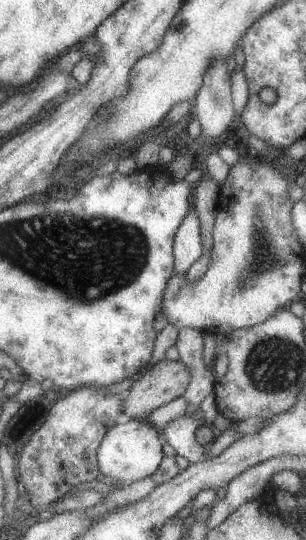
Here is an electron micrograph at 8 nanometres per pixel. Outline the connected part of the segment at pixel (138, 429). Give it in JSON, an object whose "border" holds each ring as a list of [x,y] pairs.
{"border":[[[130,419],[128,422],[108,428],[97,452],[101,480],[117,480],[125,485],[151,476],[163,458],[160,433],[146,420],[137,419]]]}

